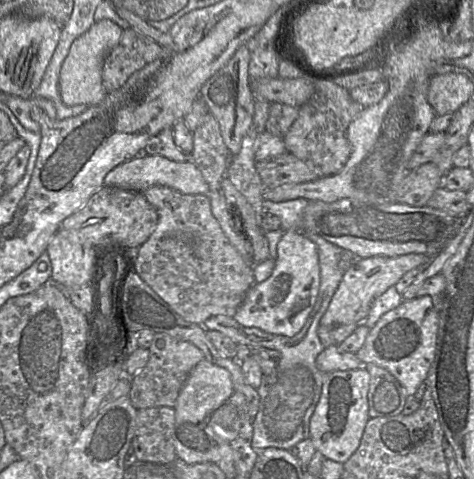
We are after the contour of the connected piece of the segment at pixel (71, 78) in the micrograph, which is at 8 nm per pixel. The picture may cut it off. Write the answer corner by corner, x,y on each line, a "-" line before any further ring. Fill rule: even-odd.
111,20
95,22
85,33
76,38
62,63
59,74
59,91
66,106
99,104
107,92
102,84
102,68
107,53
118,44
123,29

